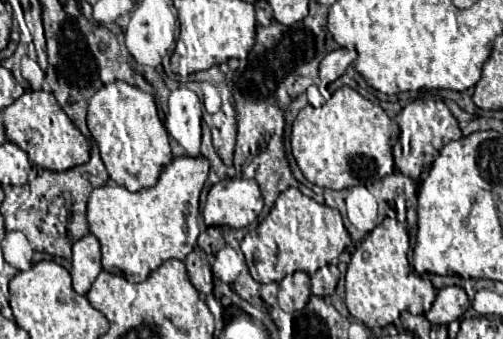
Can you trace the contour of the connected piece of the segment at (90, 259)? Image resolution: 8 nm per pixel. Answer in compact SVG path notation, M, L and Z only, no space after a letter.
M87 233L73 245L71 265L72 287L77 293L85 295L103 269L101 249L95 235Z

